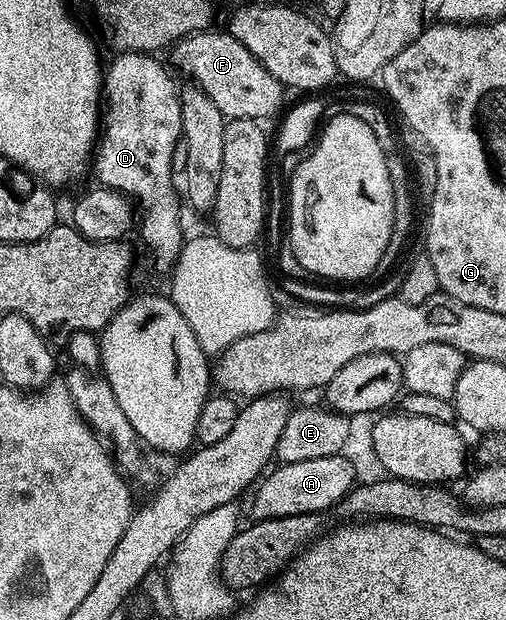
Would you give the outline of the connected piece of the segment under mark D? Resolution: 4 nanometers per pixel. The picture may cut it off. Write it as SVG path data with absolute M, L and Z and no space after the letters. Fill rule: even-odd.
M123 51L115 54L110 67L104 71L104 110L100 115L100 134L96 140L96 150L92 155L94 175L103 187L111 187L120 191L136 204L140 218L136 223L136 231L142 234L146 242L146 251L158 271L169 272L177 261L184 242L182 235L182 219L178 216L180 200L174 189L172 164L176 155L170 151L162 151L162 147L170 147L179 142L180 124L178 111L170 108L162 100L162 67L154 60L155 56L141 51Z

